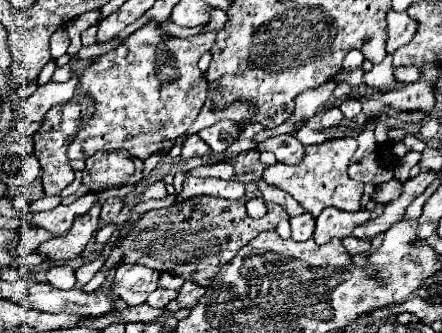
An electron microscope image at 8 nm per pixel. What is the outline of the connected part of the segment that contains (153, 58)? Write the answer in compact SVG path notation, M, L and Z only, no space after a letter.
M150 20L142 28L132 32L126 40L122 40L118 48L114 48L108 54L98 56L82 72L80 82L78 82L78 92L88 94L92 98L94 114L88 120L82 120L76 138L72 140L68 148L70 160L76 160L76 158L86 160L98 150L112 152L120 148L126 148L132 156L140 160L146 160L150 154L158 150L170 150L172 138L182 136L190 128L190 124L196 120L204 104L208 82L198 68L198 60L204 52L212 48L214 40L216 40L216 32L206 32L206 34L198 34L192 38L174 38L174 36L164 34L156 20Z

